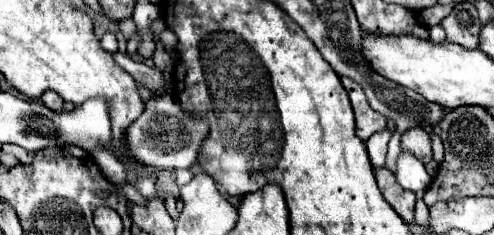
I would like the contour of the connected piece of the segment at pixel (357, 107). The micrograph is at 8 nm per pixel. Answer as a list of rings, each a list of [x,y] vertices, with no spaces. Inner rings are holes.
[[[341,77],[342,85],[348,90],[354,114],[356,114],[356,134],[366,142],[374,132],[386,128],[386,118],[370,108],[362,88],[347,77]]]

